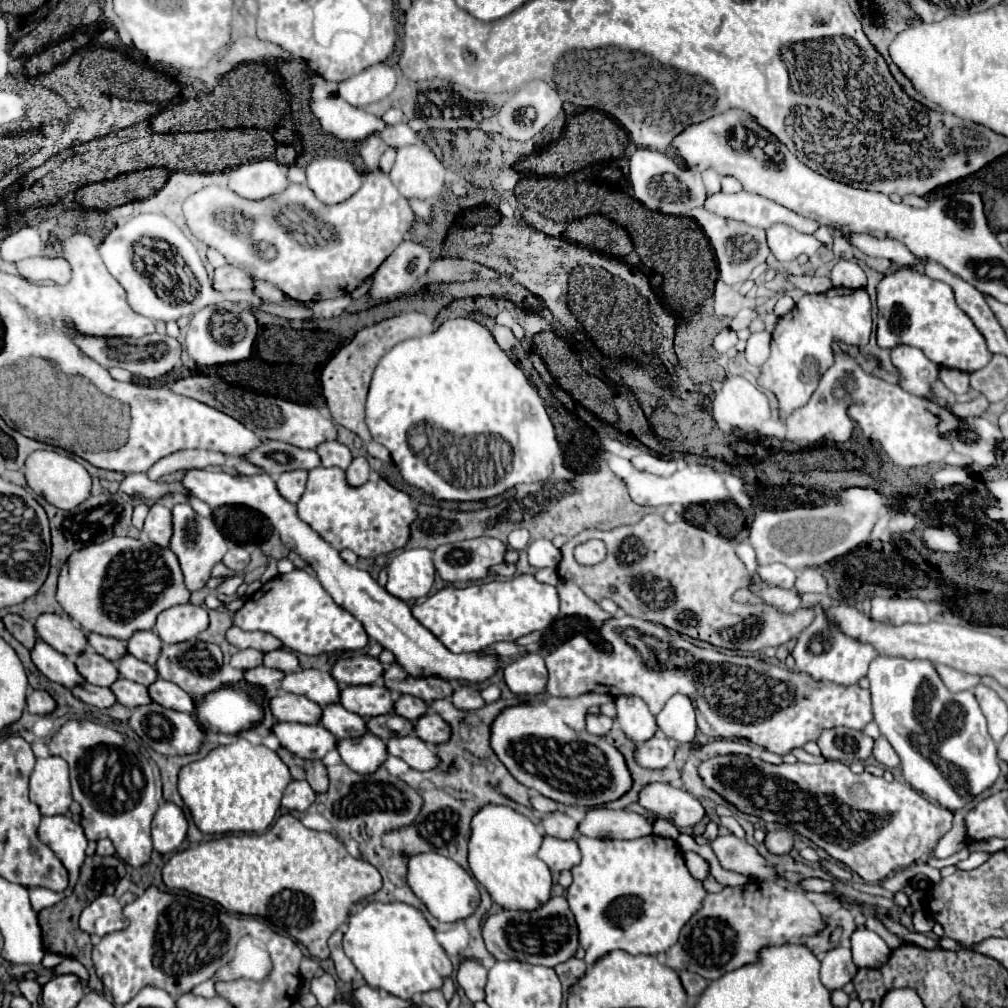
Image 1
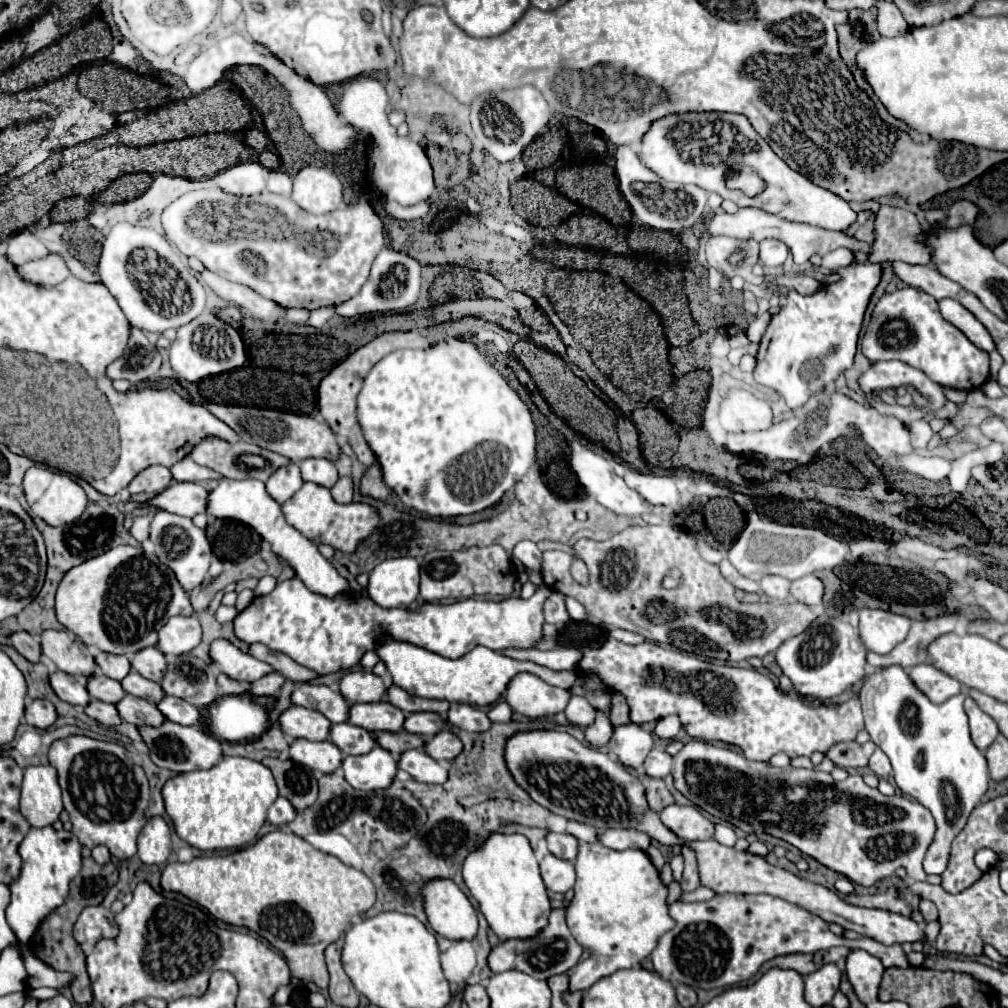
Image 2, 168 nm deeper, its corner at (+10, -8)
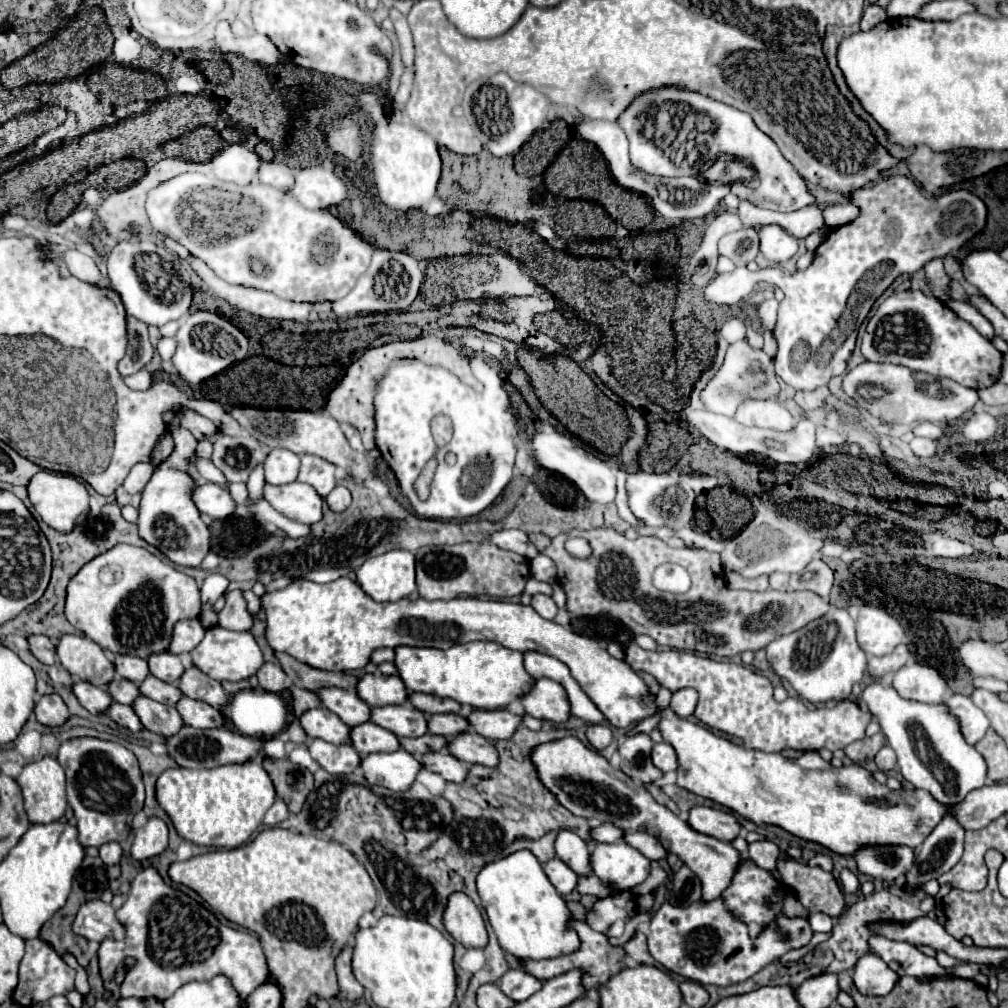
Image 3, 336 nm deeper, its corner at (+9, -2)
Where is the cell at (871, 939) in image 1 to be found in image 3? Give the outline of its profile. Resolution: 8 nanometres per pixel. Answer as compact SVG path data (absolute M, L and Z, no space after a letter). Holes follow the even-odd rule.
M866 954L858 960L858 964L854 966L854 984L856 988L862 992L862 994L868 994L868 996L874 996L874 994L880 994L880 982L896 982L896 974L878 974L874 976L874 970L892 970L880 956L876 954Z

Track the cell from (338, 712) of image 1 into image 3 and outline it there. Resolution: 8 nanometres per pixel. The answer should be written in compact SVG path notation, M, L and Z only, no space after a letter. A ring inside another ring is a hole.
M364 722L350 730L352 746L362 754L374 754L374 752L394 752L400 748L400 740L390 730L380 728L374 722Z

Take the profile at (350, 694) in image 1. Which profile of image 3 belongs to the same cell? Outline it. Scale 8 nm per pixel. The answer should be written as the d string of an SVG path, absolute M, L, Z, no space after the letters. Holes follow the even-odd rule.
M410 702L408 706L384 706L384 708L374 708L372 710L372 718L374 724L394 732L396 736L424 736L428 734L428 722L426 722L426 714L416 710Z

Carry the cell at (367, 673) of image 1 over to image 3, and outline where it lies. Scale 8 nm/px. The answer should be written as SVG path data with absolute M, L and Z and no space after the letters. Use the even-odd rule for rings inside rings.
M366 674L358 682L358 696L370 706L398 706L408 702L408 690L400 676Z

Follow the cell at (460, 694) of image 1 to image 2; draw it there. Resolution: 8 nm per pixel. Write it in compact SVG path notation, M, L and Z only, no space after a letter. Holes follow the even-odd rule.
M453 702L449 712L447 712L447 720L467 732L485 732L491 726L491 720L487 718L483 708L471 706L471 704L459 704Z

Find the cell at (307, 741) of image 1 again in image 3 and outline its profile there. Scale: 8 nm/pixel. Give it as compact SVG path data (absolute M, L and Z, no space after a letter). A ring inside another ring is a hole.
M316 738L316 740L308 742L308 750L310 750L312 758L316 762L320 762L320 766L330 774L350 774L362 762L362 756L356 752L356 748L352 744L336 746L336 744Z

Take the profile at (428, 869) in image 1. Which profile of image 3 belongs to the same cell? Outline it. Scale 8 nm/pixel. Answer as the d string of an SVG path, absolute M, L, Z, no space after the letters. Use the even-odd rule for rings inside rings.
M462 892L450 894L448 908L444 912L444 926L450 936L466 948L484 948L488 944L482 912Z

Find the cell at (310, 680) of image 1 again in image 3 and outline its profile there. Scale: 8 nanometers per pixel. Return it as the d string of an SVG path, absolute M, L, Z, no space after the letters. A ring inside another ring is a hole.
M322 688L318 696L328 710L338 714L340 720L352 728L370 720L372 708L356 692L342 690L342 688Z

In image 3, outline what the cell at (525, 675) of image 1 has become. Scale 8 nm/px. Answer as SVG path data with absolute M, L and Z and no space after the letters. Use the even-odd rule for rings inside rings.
M550 678L536 680L532 690L528 690L522 696L522 704L526 714L538 720L550 720L562 724L570 718L568 694L564 694L564 688Z

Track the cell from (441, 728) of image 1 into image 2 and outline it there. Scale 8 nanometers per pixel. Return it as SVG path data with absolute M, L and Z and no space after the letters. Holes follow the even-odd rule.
M443 728L443 730L439 730L435 736L431 736L427 742L425 742L425 746L423 746L423 750L431 756L431 758L435 758L435 760L439 760L439 762L451 762L459 752L461 752L461 740L449 730L449 728Z

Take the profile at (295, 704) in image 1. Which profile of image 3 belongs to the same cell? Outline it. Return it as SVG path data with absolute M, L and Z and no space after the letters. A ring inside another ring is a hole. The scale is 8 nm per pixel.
M324 706L304 712L300 718L300 724L310 738L322 738L330 744L350 742L350 726L344 724L340 718L336 718L336 714L332 714Z

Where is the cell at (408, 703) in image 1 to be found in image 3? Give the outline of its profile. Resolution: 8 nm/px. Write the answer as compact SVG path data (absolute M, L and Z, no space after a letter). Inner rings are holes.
M434 714L428 718L428 728L432 734L440 734L440 736L446 736L448 740L452 740L454 736L466 732L470 728L470 724L460 714Z

